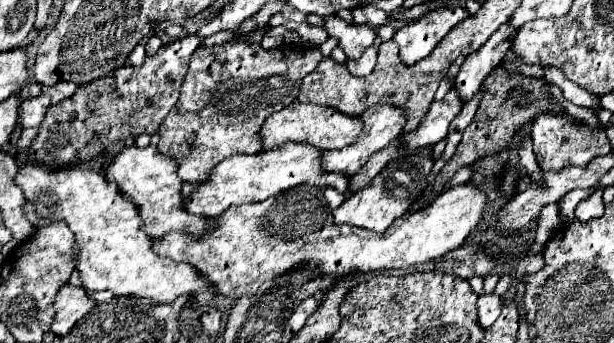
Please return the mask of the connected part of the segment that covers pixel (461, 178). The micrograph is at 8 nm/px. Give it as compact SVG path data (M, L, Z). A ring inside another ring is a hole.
M464 166L464 168L460 168L454 176L452 176L452 180L448 182L448 186L444 186L444 190L448 190L448 188L454 188L454 186L460 186L460 184L466 184L468 180L470 180L470 176L472 176L472 170L468 168L468 166Z

